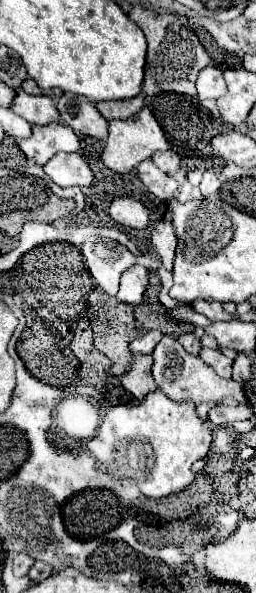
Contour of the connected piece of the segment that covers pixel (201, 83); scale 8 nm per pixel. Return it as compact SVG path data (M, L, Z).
M207 65L197 77L197 97L201 101L219 99L221 95L225 95L225 91L227 91L227 85L223 79L223 71L213 65Z

